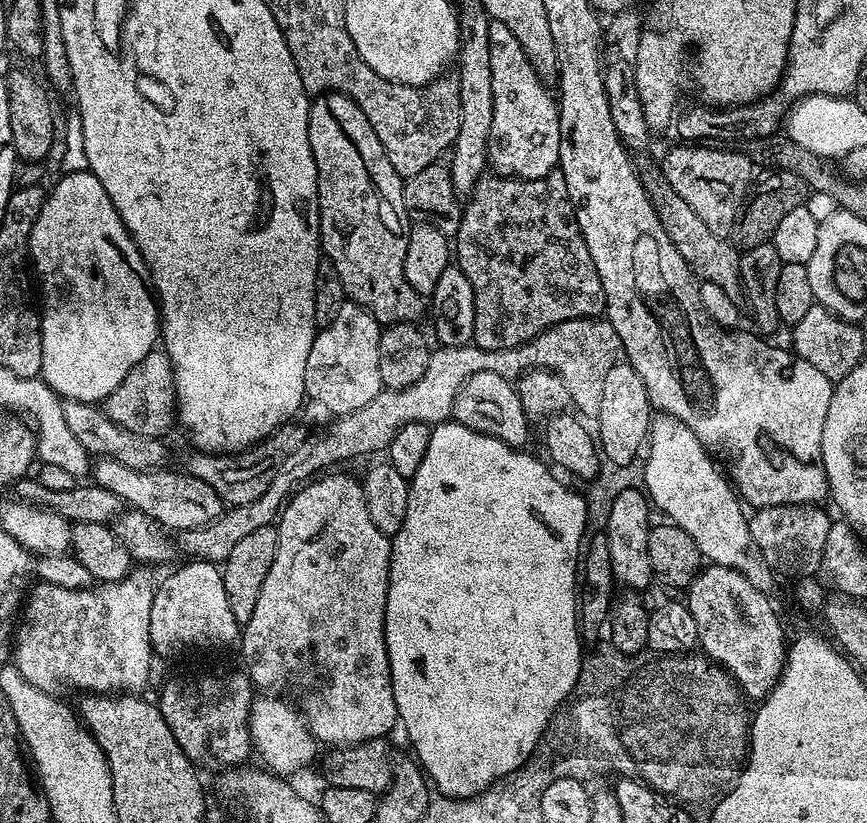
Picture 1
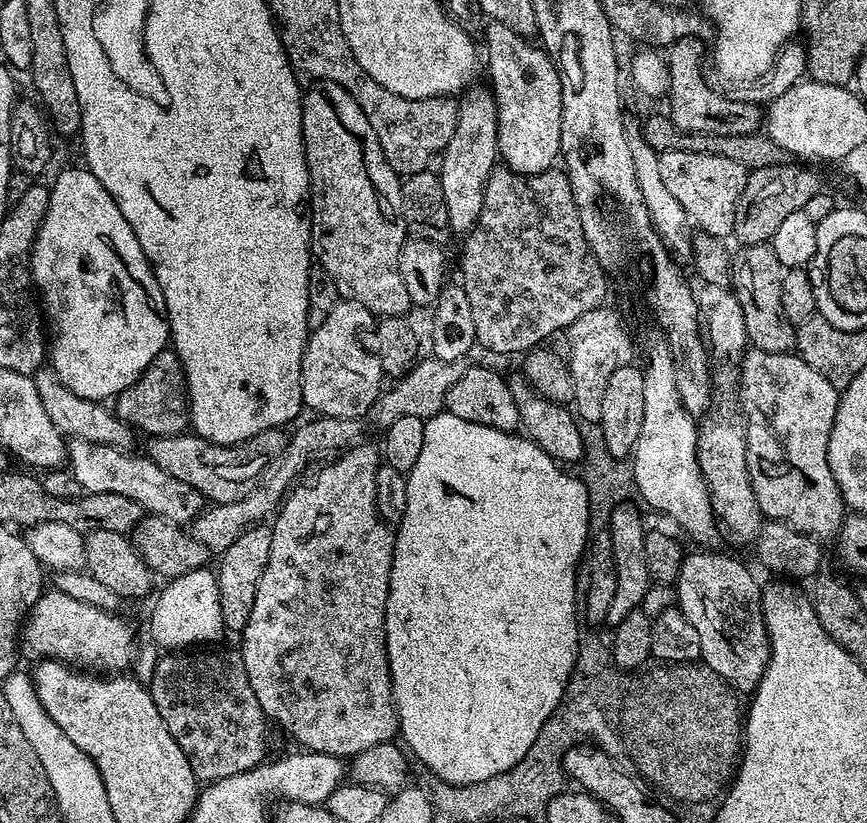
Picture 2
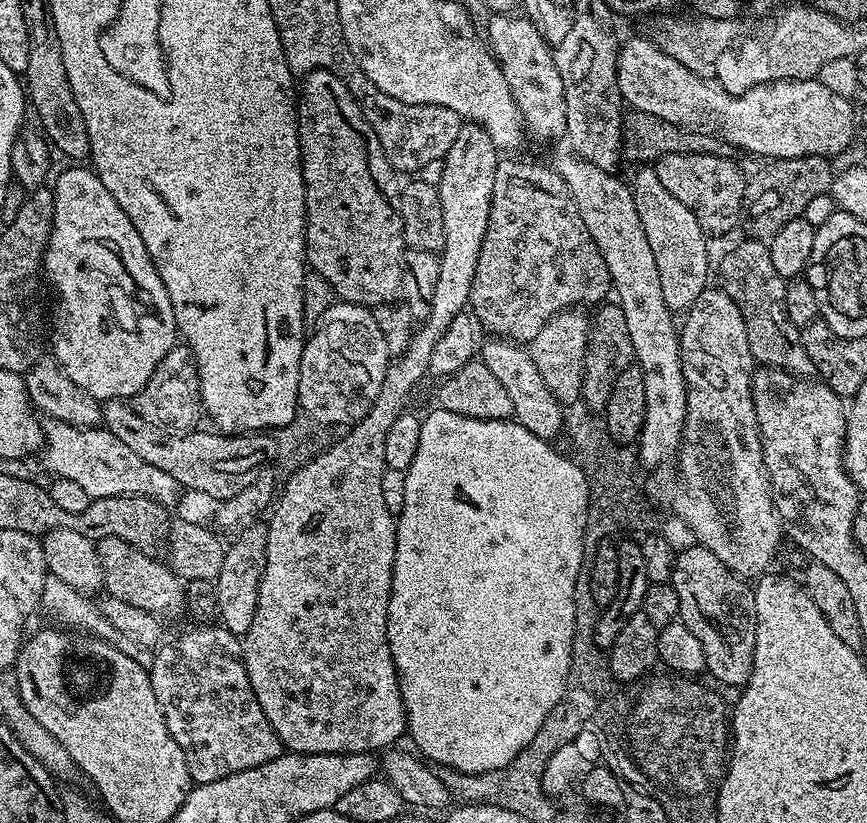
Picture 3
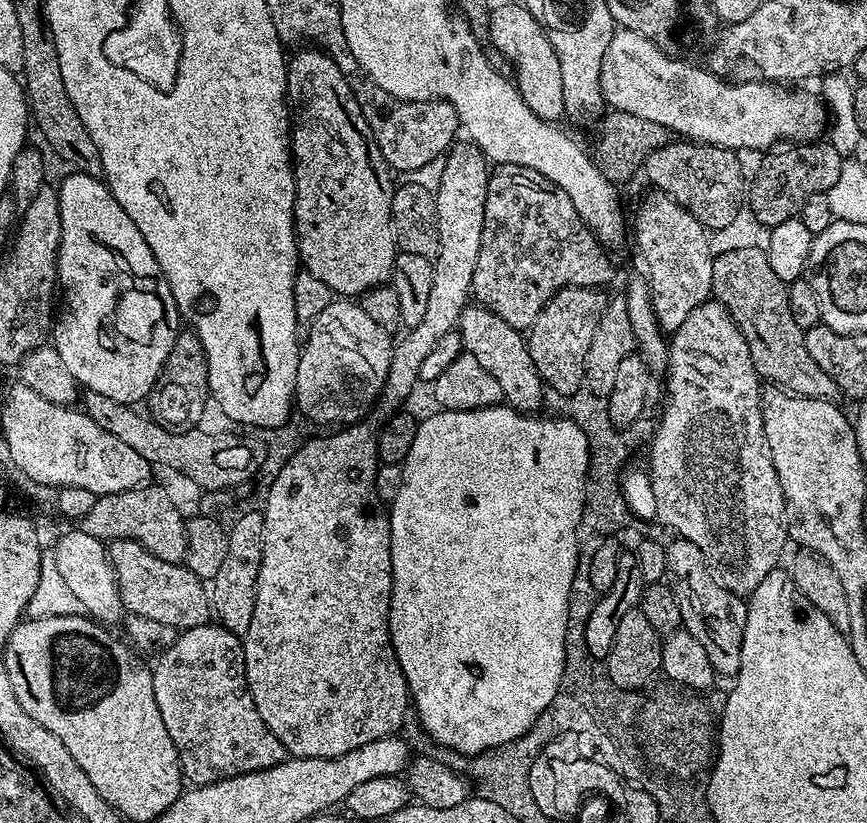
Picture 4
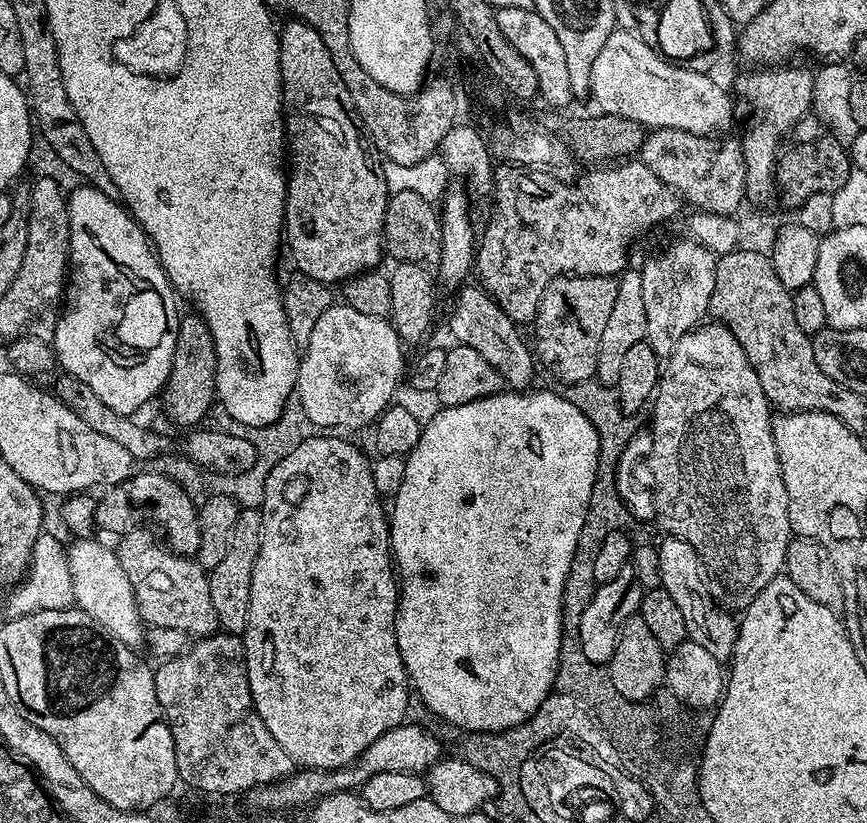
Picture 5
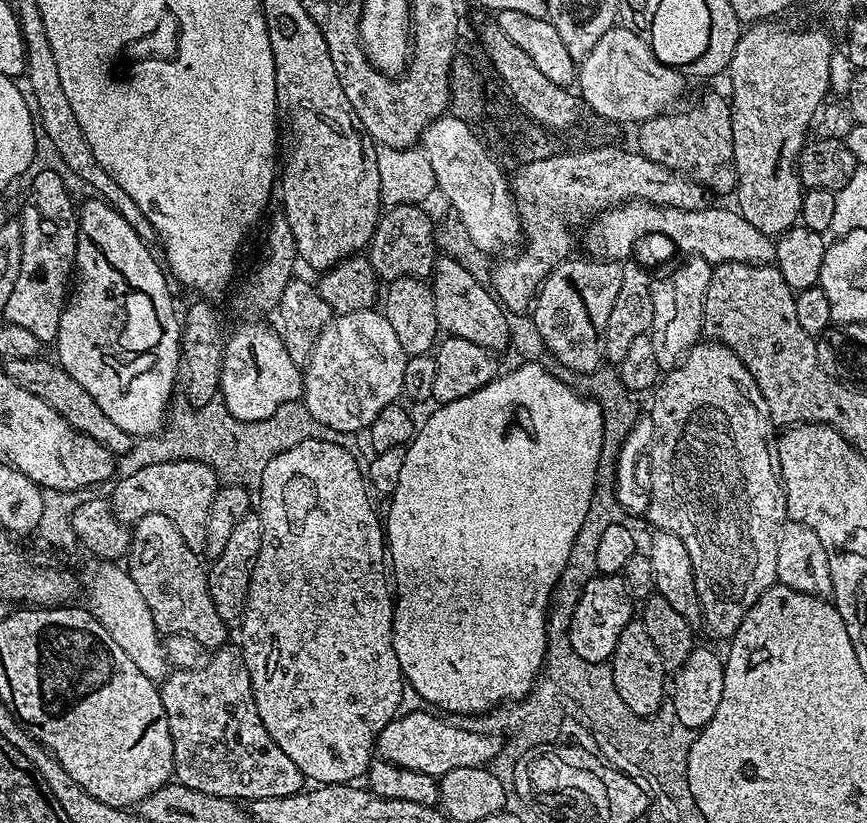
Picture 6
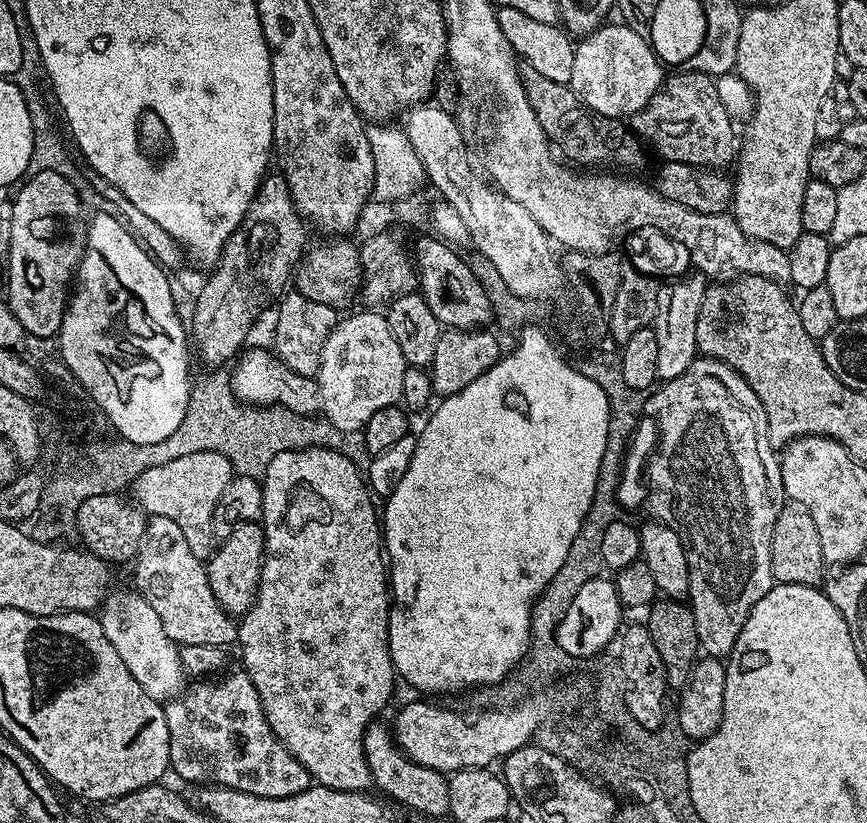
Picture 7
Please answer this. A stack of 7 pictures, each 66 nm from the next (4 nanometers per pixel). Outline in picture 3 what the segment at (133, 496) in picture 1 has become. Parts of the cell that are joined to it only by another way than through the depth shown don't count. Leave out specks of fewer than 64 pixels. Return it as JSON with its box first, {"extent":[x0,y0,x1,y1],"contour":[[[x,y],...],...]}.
{"extent":[42,420,180,506],"contour":[[[53,420],[44,429],[42,468],[53,477],[68,478],[86,490],[91,499],[111,496],[145,496],[165,506],[180,500],[180,483],[152,463],[138,458],[119,438],[103,426],[75,428],[61,420]]]}

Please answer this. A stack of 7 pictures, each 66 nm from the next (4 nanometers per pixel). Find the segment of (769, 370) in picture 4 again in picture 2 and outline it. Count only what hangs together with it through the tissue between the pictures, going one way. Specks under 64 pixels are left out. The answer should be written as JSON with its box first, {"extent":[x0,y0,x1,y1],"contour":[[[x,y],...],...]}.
{"extent":[730,243,796,352],"contour":[[[771,243],[745,244],[739,250],[741,252],[737,256],[735,253],[731,257],[730,287],[742,306],[748,344],[758,350],[766,350],[767,352],[793,351],[796,346],[796,328],[788,321],[782,310],[782,278],[786,269],[778,262],[778,254],[774,254]]]}

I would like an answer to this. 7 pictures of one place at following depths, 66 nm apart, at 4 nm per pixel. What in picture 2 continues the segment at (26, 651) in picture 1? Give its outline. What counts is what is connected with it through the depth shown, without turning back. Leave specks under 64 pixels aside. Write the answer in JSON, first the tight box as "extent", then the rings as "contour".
{"extent":[22,590,132,674],"contour":[[[48,590],[28,612],[22,640],[28,643],[36,658],[60,660],[96,674],[120,674],[132,660],[132,628],[119,618],[115,612],[99,609],[57,590]]]}

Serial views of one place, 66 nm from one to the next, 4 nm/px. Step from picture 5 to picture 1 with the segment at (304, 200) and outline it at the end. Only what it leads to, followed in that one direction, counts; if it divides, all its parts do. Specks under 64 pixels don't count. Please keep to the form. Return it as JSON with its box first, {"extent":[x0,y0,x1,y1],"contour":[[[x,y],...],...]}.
{"extent":[308,92,426,325],"contour":[[[325,92],[317,95],[315,99],[308,105],[308,133],[310,134],[310,150],[314,154],[314,166],[318,174],[318,198],[320,199],[320,246],[323,255],[332,263],[334,270],[338,270],[338,278],[344,287],[345,297],[349,301],[355,302],[364,308],[375,318],[380,321],[381,325],[389,324],[410,324],[419,321],[419,316],[426,312],[425,297],[420,296],[414,290],[414,286],[410,286],[410,282],[406,282],[404,277],[404,255],[406,254],[406,246],[408,245],[408,237],[406,235],[406,224],[400,221],[400,216],[396,213],[396,208],[376,189],[376,184],[372,181],[372,176],[368,173],[368,164],[364,161],[364,156],[360,153],[360,148],[356,145],[356,140],[352,135],[360,134],[368,128],[368,119],[357,104],[349,98],[343,96],[340,92]]]}

